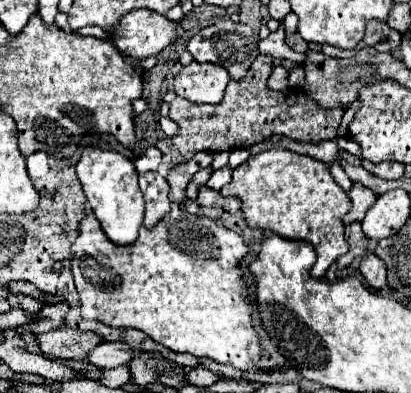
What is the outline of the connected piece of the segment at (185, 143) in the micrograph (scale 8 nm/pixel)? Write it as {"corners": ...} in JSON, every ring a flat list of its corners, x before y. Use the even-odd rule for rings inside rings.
{"corners":[[260,54,244,82,230,82,224,94,224,100,216,106,212,104,194,104,186,98,174,98,170,104,170,118,178,124,178,134,172,136,172,144,180,150,184,158,196,152,222,152,222,150,240,150,250,148,270,136,288,136,296,142,320,144,324,140,334,140,336,130,342,120,344,108,322,108,314,102,302,88,286,88,274,92,266,86,268,76,272,74,272,56]]}

